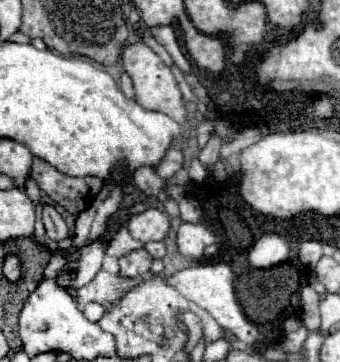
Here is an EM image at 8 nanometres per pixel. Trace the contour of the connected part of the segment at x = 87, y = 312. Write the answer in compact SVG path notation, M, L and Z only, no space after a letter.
M92 302L92 304L88 304L88 306L84 308L84 316L86 316L90 322L100 322L100 318L106 316L106 314L108 314L108 308L102 306L102 304L96 304L96 302Z

